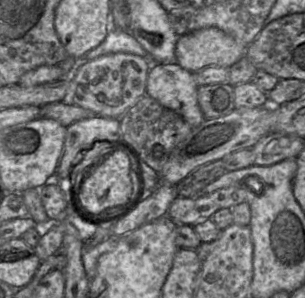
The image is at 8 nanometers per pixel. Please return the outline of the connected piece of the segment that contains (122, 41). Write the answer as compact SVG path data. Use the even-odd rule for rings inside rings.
M111 28L106 38L95 48L87 52L80 61L90 61L103 55L131 53L152 61L148 52L126 29Z

